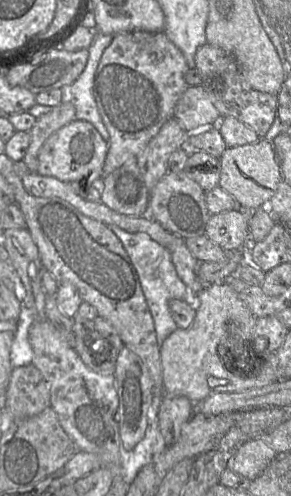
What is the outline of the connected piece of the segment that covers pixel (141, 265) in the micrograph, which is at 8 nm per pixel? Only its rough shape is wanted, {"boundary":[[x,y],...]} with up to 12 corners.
{"boundary":[[109,228],[138,274],[157,342],[178,328],[169,301],[195,304],[171,253],[146,233]]}

